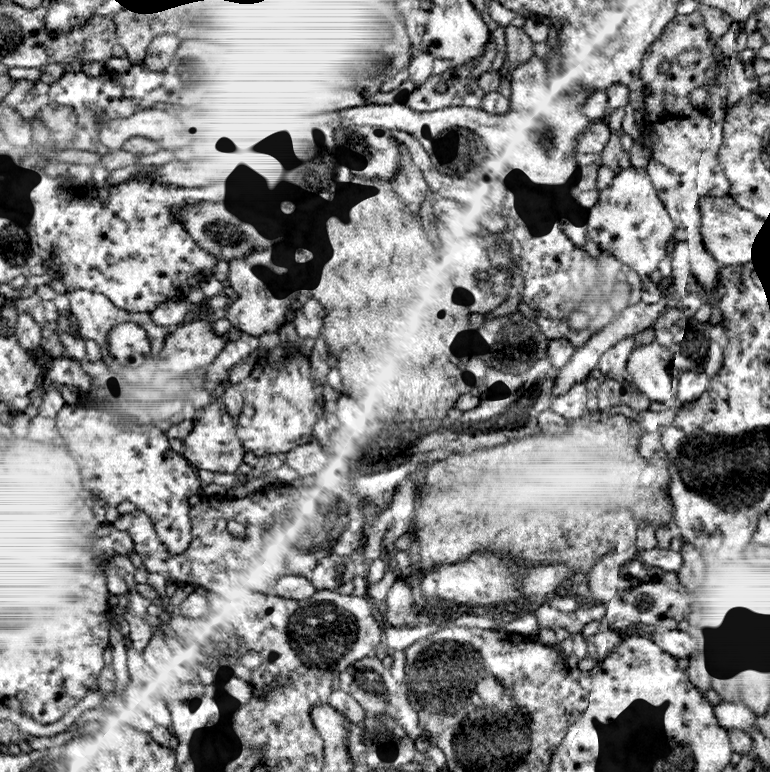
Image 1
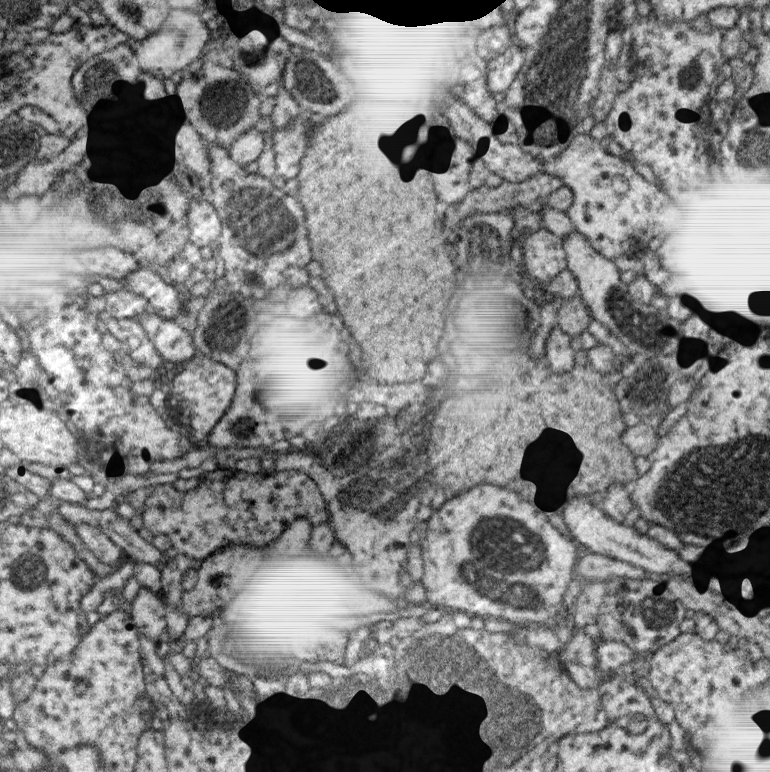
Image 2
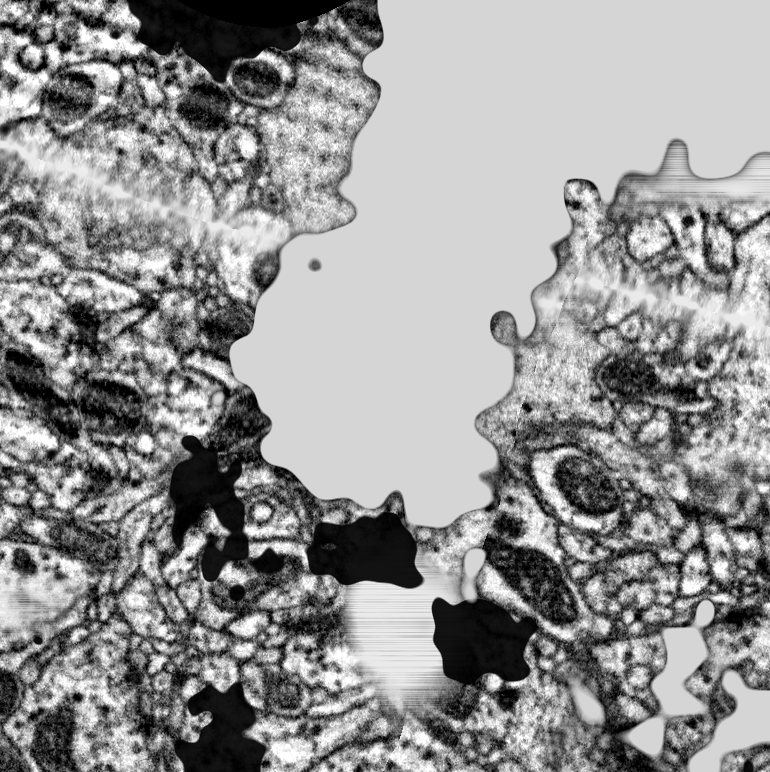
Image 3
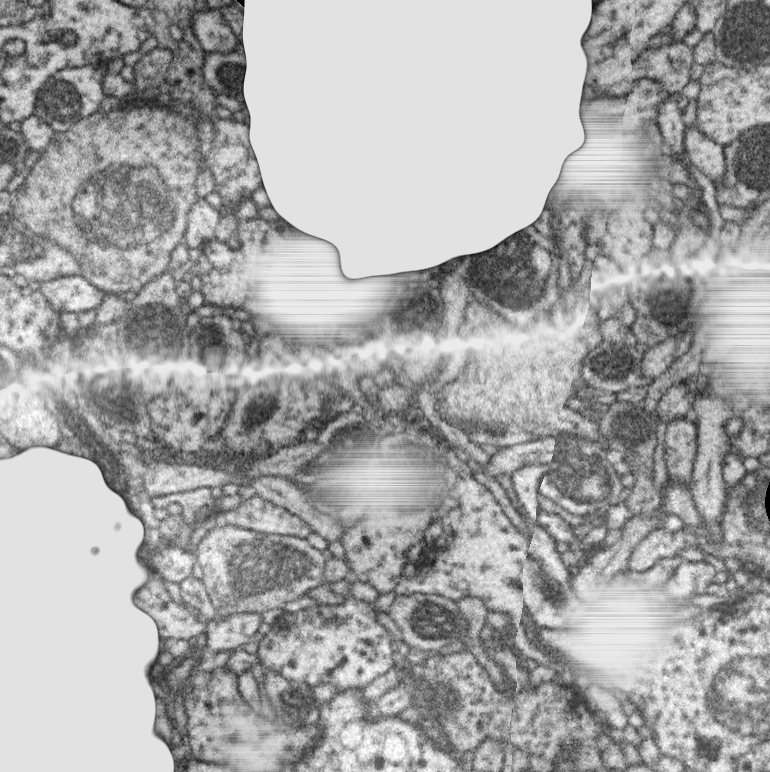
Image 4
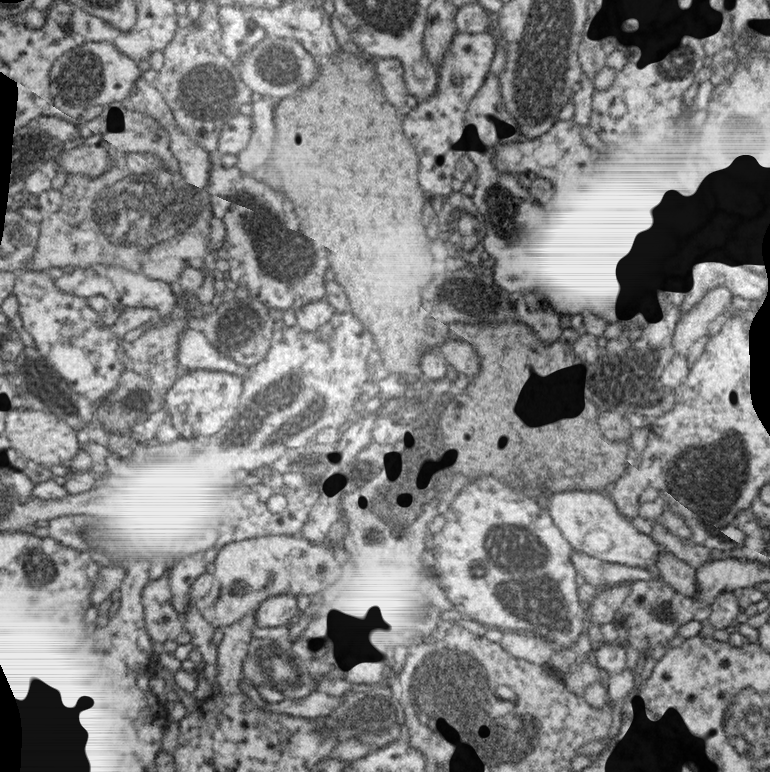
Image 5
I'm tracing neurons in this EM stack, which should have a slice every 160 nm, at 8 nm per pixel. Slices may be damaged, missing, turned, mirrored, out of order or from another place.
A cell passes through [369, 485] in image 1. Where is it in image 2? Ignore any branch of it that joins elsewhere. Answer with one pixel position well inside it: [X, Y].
[228, 507]

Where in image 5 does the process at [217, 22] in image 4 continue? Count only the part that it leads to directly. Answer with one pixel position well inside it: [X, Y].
[239, 33]

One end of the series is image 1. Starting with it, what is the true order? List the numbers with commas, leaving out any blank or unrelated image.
1, 2, 5, 3, 4

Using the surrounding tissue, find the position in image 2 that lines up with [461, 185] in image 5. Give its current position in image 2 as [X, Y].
[475, 194]

